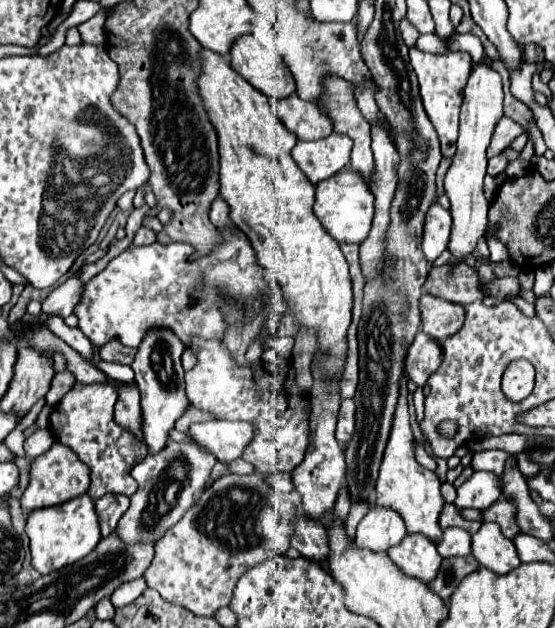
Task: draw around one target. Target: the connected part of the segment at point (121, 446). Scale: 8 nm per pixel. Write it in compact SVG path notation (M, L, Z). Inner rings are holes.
M75 384L55 406L49 418L53 436L69 446L89 468L91 486L87 494L97 500L107 492L131 496L137 490L137 482L131 478L131 468L147 456L147 446L137 440L129 430L119 426L113 418L113 406L117 392L107 384Z

